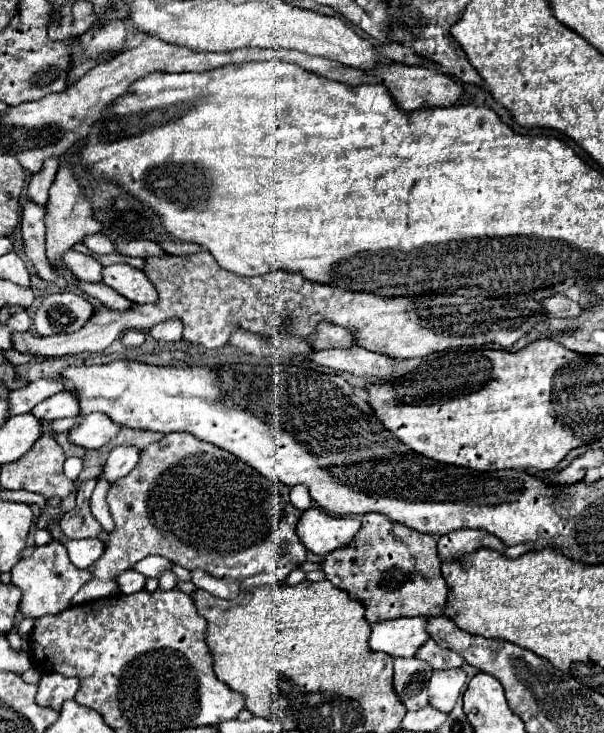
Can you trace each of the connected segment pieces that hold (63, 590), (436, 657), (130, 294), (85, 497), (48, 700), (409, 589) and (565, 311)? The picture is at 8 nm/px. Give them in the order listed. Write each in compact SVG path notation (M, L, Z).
M52 541L48 545L36 547L34 555L30 559L20 559L14 569L12 569L12 583L22 589L22 599L20 599L20 613L30 619L38 619L44 615L56 615L70 607L72 597L80 591L84 583L92 579L90 571L78 569L66 553L66 547L58 541Z
M428 639L428 641L418 649L418 653L416 653L414 657L426 661L434 671L438 671L438 669L460 667L460 665L464 663L464 659L462 659L458 653L440 647L434 639Z
M110 265L102 269L102 283L116 289L132 303L156 303L158 293L142 269L130 265Z
M90 479L80 485L76 507L64 515L59 523L61 531L70 539L97 538L103 530L100 523L90 513L90 495L94 491L96 479Z
M44 673L38 683L36 703L42 707L52 707L54 711L62 709L62 703L74 699L80 683L76 677L64 677L60 673Z
M366 513L354 539L346 547L338 547L324 557L322 571L330 583L366 607L364 617L368 623L396 617L440 615L448 599L448 587L440 573L436 539L390 523L384 515Z
M558 293L558 295L552 295L552 297L546 297L540 301L542 303L542 309L552 315L552 317L578 317L582 307L574 301L570 301L566 295Z

